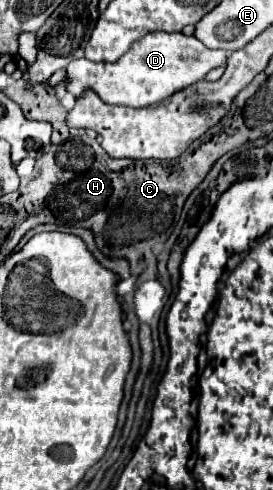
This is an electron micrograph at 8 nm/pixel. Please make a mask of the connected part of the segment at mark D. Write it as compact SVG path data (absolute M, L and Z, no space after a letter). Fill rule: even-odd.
M151 32L147 36L143 36L143 40L137 40L131 46L131 52L127 52L123 58L119 58L117 62L91 62L87 58L79 58L73 60L65 70L65 82L67 82L67 92L71 92L75 98L83 96L85 90L93 90L101 100L105 100L107 104L123 104L123 106L133 106L133 108L143 108L143 106L151 106L157 102L163 102L165 98L169 98L171 94L183 90L189 84L195 84L199 80L205 78L205 74L217 66L225 66L227 64L227 52L225 50L211 50L207 48L203 42L199 42L195 36L185 36L181 32Z

